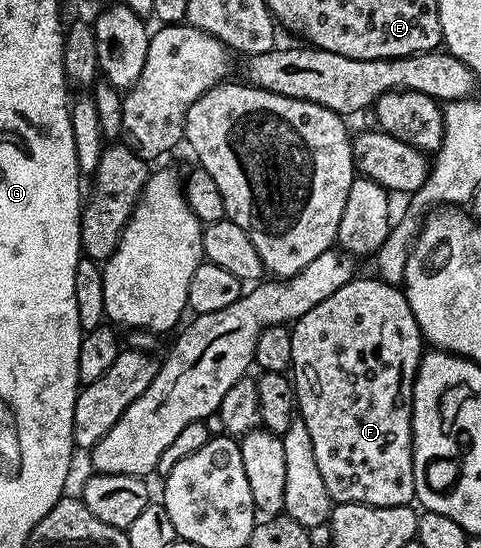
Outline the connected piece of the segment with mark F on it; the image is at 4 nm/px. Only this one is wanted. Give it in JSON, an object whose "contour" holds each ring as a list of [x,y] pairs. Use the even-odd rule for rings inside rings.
{"contour":[[[355,278],[331,298],[323,298],[319,306],[307,310],[292,325],[291,340],[291,379],[293,389],[297,392],[297,412],[299,418],[307,426],[311,434],[311,450],[315,450],[315,466],[319,466],[319,475],[327,485],[327,494],[337,504],[366,504],[367,506],[403,506],[412,505],[417,491],[415,490],[415,466],[413,465],[413,387],[417,371],[421,365],[423,355],[423,337],[419,322],[415,322],[415,314],[407,302],[404,291],[398,285],[388,284],[379,278],[361,280]]]}

